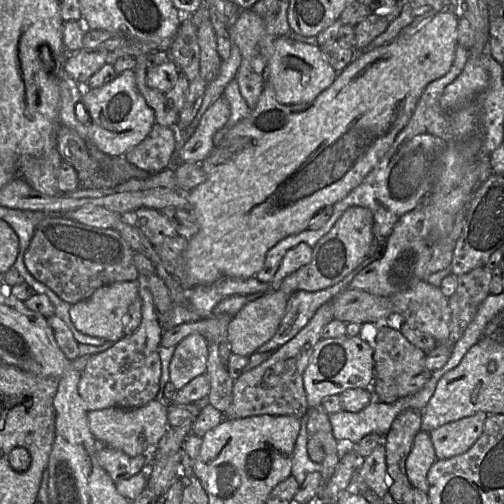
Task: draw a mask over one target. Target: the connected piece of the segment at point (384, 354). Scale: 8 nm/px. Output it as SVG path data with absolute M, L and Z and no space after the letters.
M382 323L371 330L374 360L374 381L371 390L375 399L393 403L423 388L433 371L425 366L427 353L413 345L399 330Z

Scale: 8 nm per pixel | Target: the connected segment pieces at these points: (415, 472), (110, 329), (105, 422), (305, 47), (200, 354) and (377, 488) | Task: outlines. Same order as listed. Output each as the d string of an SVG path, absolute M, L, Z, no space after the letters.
M419 431L406 459L406 473L413 487L427 494L429 489L427 475L436 460L437 457L429 433Z
M137 281L114 282L94 291L87 299L73 304L69 314L75 328L83 334L117 342L123 336L128 308L138 295Z
M157 399L136 408L110 407L89 411L87 417L89 429L95 439L131 457L152 454L170 427L167 421L167 402L164 400L160 402Z
M282 36L274 41L273 51L264 69L264 82L267 80L271 83L278 102L295 105L312 102L334 82L337 75L338 72L327 62L319 45Z
M190 334L176 345L169 364L169 381L177 390L206 372L208 350L209 343L200 334Z
M383 444L376 446L369 456L360 459L356 475L380 498L389 491L385 447Z

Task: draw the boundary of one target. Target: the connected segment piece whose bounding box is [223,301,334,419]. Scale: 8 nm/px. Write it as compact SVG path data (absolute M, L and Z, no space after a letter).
M332 302L324 303L309 323L291 340L274 351L270 357L237 378L232 387L232 403L224 412L225 419L239 419L256 415L289 415L301 419L309 409L303 385L303 373L315 345L321 340L325 325L334 319Z

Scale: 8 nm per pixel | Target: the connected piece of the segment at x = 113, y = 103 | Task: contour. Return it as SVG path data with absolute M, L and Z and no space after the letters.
M126 70L106 85L91 89L83 95L83 102L91 116L89 140L110 156L123 156L142 142L155 124L155 114L136 85L135 71Z

